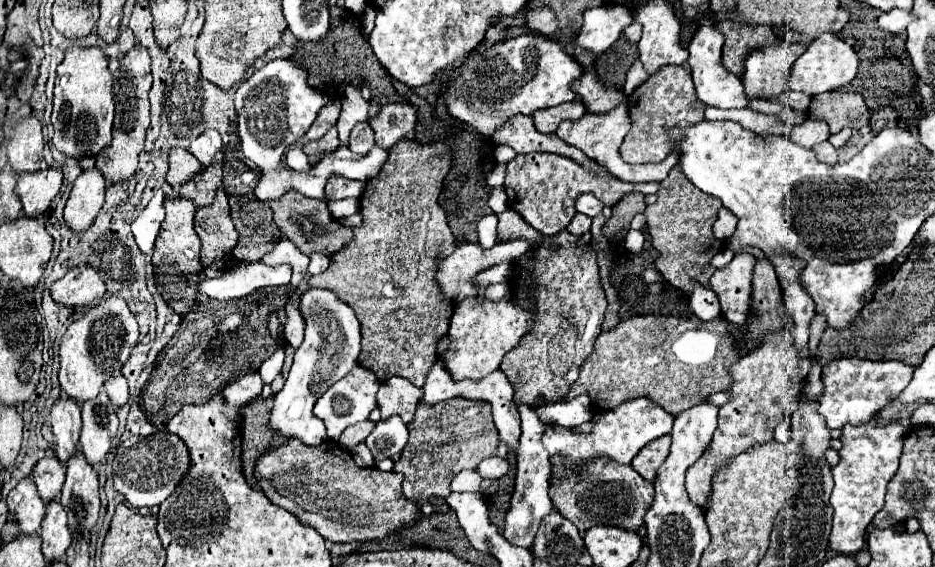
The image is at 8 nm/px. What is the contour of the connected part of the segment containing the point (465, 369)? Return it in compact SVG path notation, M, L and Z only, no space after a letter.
M510 297L500 303L482 301L480 305L474 299L462 301L450 319L448 335L452 337L452 345L444 353L444 365L450 369L454 381L460 379L482 379L488 373L496 371L502 363L502 357L508 349L512 349L520 337L528 331L532 323L532 305L516 305Z

